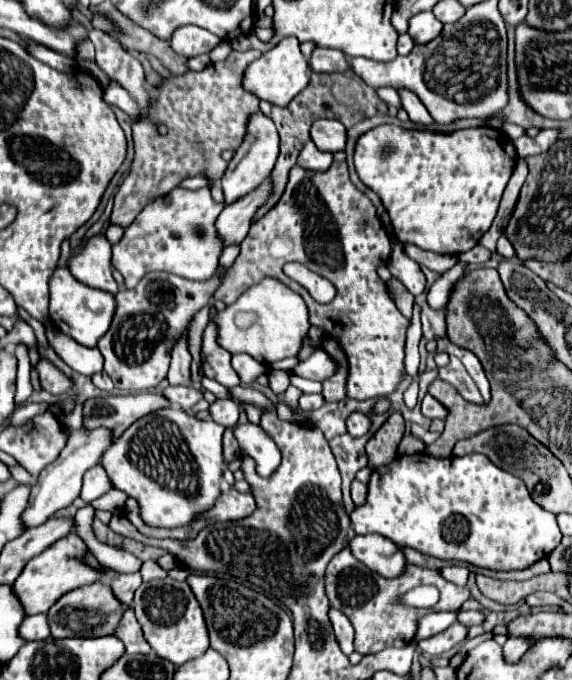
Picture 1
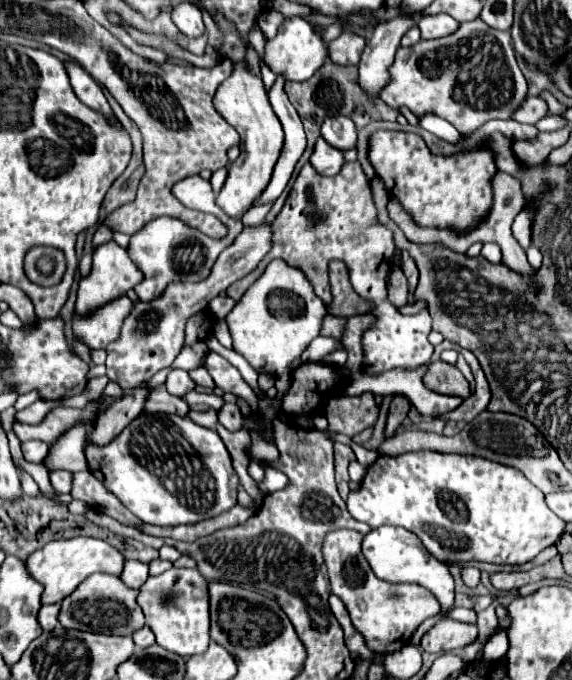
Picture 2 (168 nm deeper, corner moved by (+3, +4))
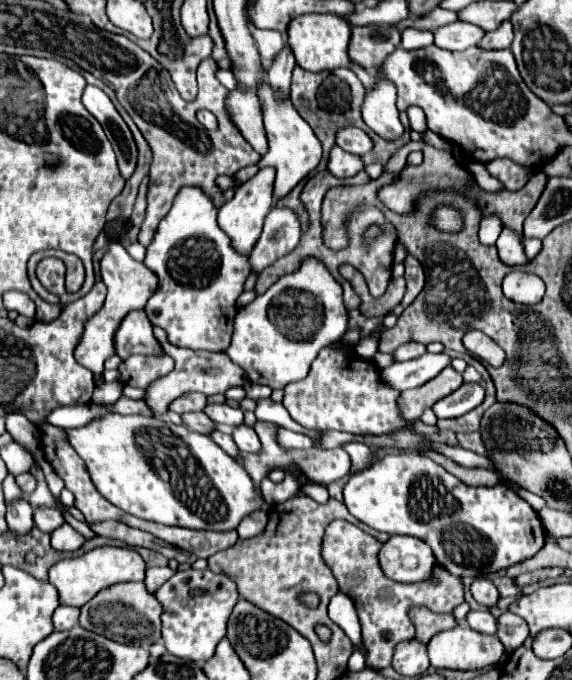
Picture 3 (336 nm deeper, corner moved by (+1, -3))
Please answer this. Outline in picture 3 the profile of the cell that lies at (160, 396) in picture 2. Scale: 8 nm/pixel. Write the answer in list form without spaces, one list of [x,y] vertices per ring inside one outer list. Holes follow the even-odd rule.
[[[202,411],[184,413],[184,415],[182,415],[182,421],[184,421],[184,425],[190,427],[192,431],[198,431],[198,433],[204,433],[204,435],[208,435],[208,433],[216,427]]]

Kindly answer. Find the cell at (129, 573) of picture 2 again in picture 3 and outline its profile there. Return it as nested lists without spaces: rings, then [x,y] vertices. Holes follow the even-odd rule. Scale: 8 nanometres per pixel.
[[[152,567],[152,569],[146,569],[146,577],[144,577],[144,585],[150,593],[154,593],[154,589],[158,585],[162,585],[164,581],[168,581],[172,575],[172,569],[170,567]]]

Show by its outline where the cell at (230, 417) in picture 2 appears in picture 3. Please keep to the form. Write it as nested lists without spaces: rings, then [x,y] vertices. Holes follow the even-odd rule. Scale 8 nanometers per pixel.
[[[236,425],[232,429],[232,439],[240,451],[250,451],[250,453],[260,451],[260,439],[258,439],[256,431],[248,425]]]

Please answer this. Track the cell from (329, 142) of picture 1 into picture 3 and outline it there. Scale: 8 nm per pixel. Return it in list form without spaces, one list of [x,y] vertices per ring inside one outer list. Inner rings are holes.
[[[342,127],[336,133],[336,145],[348,153],[364,155],[372,149],[372,139],[358,127]]]

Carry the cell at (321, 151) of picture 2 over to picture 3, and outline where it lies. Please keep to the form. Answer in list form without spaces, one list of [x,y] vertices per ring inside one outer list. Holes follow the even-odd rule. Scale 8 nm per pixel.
[[[338,145],[332,147],[330,151],[330,157],[328,157],[328,171],[332,175],[336,175],[338,179],[346,179],[346,177],[352,177],[356,173],[360,173],[364,167],[362,159],[358,155],[352,155],[352,153],[346,153],[344,149],[340,149]]]

